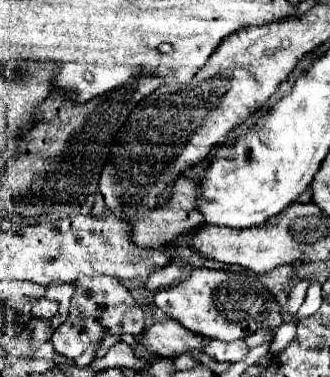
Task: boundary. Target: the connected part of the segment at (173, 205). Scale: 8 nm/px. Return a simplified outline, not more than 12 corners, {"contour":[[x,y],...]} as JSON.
{"contour":[[178,176],[164,206],[130,220],[142,248],[170,244],[204,224],[198,184]]}

